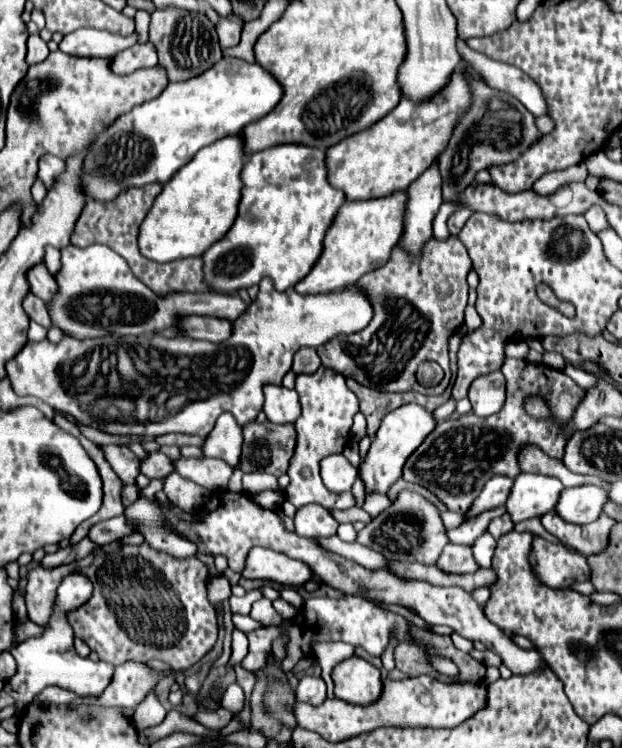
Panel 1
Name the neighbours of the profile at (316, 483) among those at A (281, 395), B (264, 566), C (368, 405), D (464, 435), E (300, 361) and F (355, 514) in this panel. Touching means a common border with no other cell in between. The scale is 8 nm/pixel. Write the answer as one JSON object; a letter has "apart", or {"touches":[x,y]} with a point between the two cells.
{"A":{"touches":[299,405]},"B":"apart","C":{"touches":[353,392]},"D":"apart","E":{"touches":[309,372]},"F":{"touches":[342,509]}}

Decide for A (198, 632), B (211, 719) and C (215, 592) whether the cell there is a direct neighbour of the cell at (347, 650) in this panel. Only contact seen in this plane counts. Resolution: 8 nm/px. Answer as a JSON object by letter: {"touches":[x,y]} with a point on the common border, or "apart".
{"A":"apart","B":"apart","C":"apart"}

